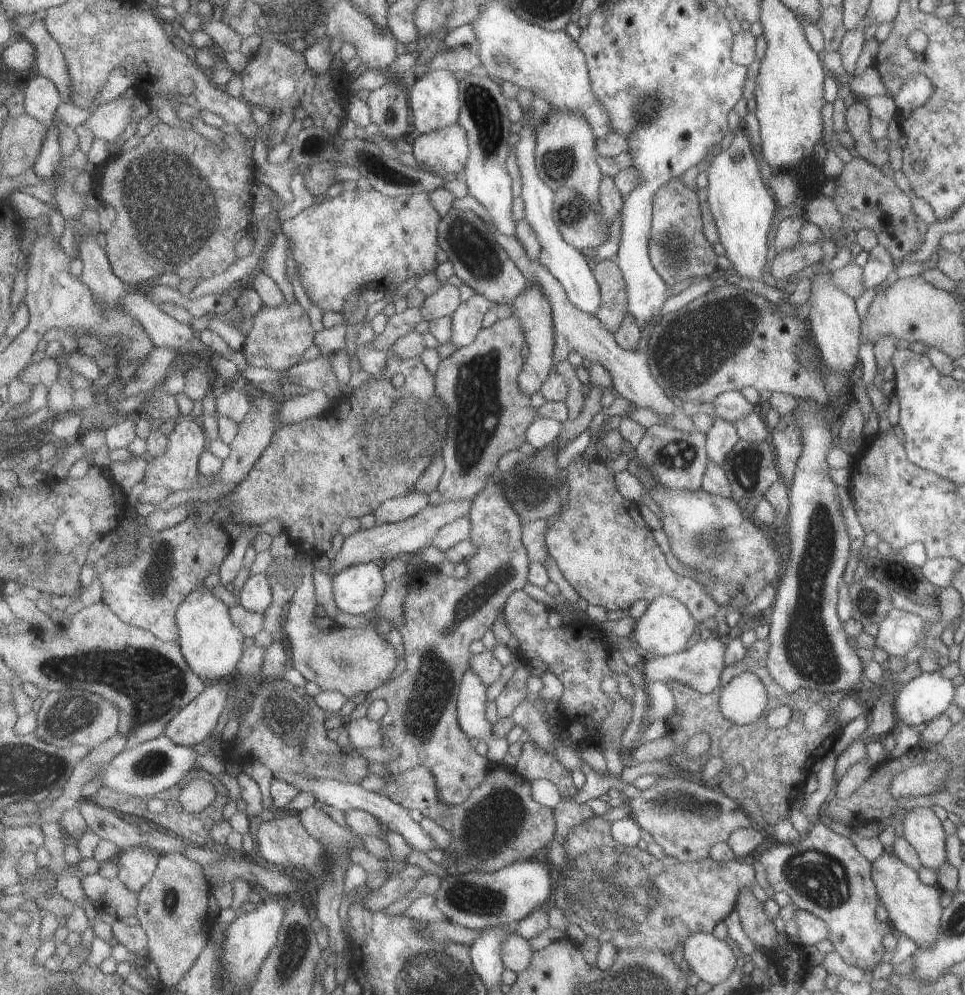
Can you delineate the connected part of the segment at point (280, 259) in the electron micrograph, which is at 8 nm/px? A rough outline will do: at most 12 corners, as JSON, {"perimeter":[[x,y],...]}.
{"perimeter":[[281,231],[259,259],[261,270],[279,284],[285,301],[295,292],[287,277],[289,239]]}

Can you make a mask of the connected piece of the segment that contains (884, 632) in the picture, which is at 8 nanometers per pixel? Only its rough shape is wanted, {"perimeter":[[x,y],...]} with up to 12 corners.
{"perimeter":[[892,608],[878,622],[874,646],[904,656],[923,623]]}

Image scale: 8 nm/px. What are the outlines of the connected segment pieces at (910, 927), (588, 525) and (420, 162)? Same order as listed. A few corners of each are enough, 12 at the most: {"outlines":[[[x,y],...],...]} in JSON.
{"outlines":[[[885,850],[871,862],[888,923],[912,947],[938,937],[941,890]],[[601,460],[567,466],[546,545],[589,604],[720,604],[673,572]],[[455,125],[413,142],[417,166],[436,175],[462,174],[471,154]]]}

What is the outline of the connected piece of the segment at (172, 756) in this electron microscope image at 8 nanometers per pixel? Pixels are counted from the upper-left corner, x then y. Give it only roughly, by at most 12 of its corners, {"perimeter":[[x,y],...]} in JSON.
{"perimeter":[[163,734],[121,751],[95,781],[155,797],[197,768],[193,748]]}

